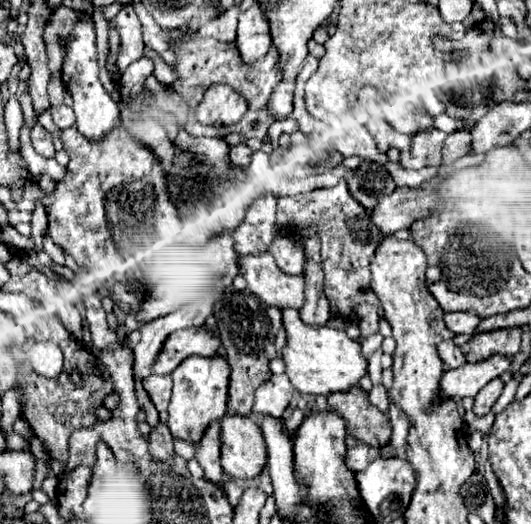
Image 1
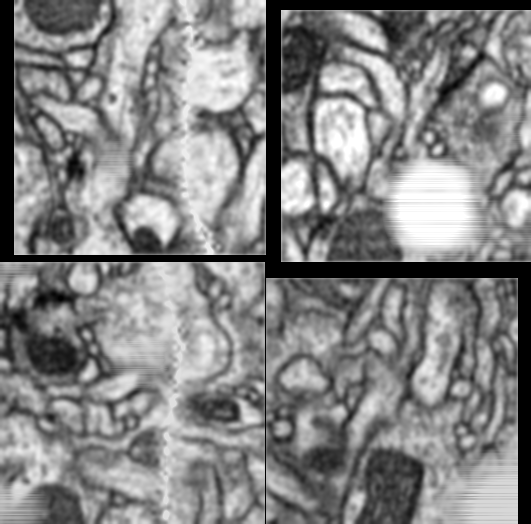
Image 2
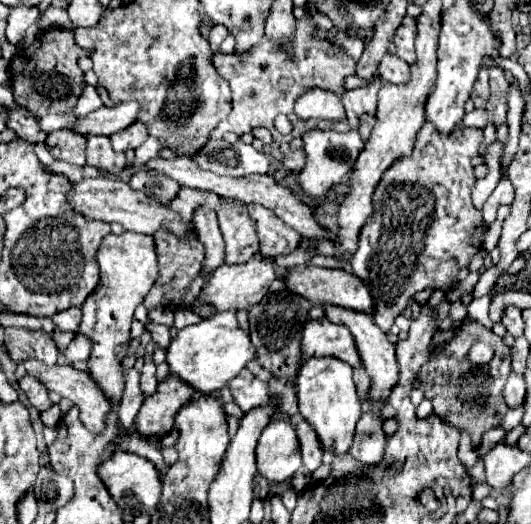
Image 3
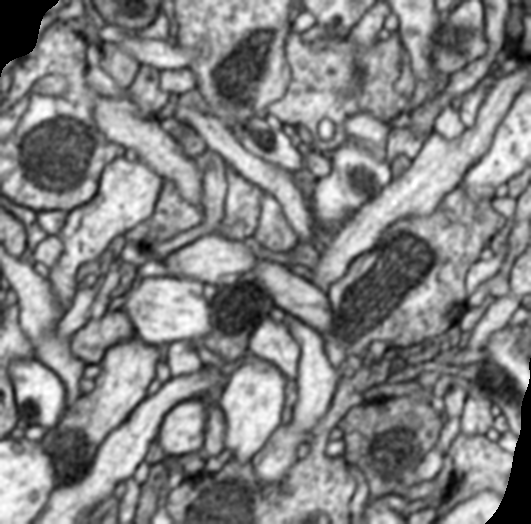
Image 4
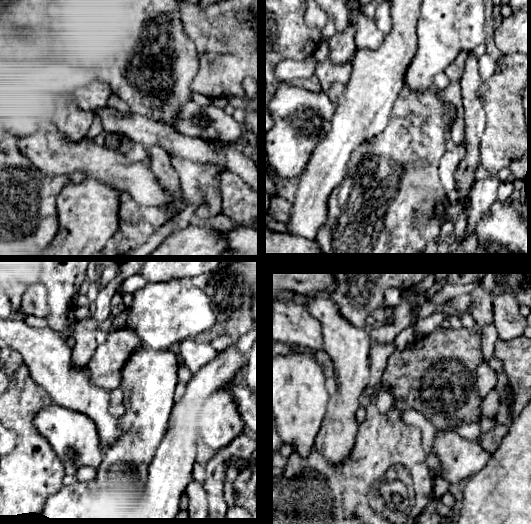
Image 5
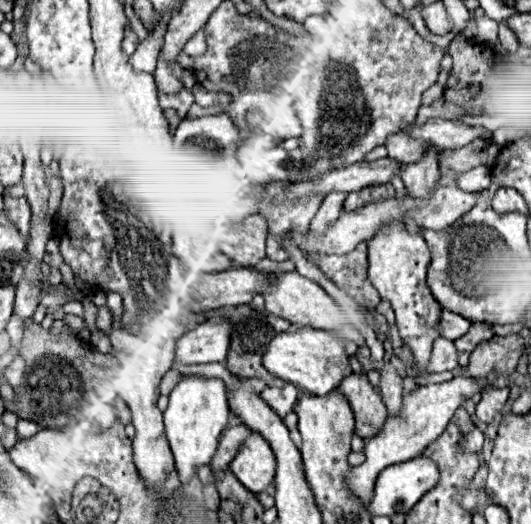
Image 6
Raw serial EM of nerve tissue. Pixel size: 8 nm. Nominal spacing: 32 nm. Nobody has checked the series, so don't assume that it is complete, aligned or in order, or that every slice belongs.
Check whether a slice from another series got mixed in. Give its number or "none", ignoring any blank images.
none

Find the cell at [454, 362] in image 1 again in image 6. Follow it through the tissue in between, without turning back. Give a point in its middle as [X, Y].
[444, 359]

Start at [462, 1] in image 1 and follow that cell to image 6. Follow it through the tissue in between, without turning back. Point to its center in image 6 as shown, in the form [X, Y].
[433, 15]

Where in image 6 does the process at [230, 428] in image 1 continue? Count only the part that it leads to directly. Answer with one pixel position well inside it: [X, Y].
[253, 466]

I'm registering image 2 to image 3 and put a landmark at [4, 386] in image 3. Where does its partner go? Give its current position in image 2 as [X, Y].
[18, 125]

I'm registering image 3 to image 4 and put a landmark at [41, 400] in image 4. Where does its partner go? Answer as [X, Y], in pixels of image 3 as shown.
[135, 487]

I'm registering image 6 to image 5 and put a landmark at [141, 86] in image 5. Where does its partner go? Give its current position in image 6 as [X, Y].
[353, 135]

